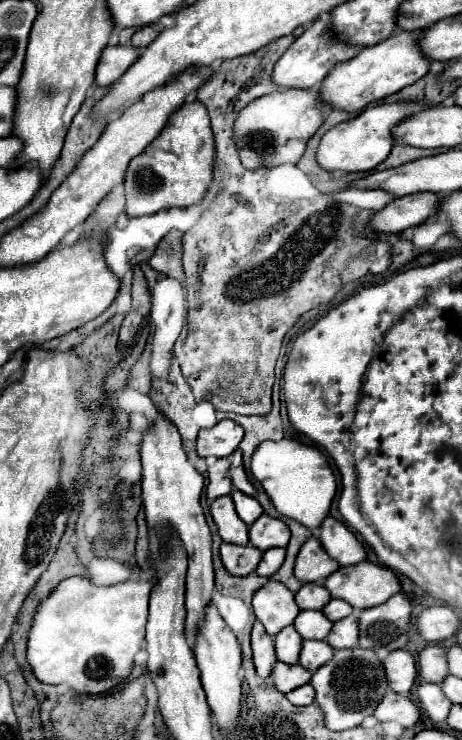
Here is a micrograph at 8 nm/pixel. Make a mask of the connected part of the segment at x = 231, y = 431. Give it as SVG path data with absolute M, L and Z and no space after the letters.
M230 419L218 421L210 429L200 429L198 433L198 455L200 457L228 457L236 451L244 437L244 429Z

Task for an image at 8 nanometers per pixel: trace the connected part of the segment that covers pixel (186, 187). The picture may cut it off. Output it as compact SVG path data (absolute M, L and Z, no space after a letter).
M184 103L166 123L162 133L144 149L142 155L134 157L124 175L126 193L126 215L142 217L154 215L170 207L192 207L198 205L214 175L216 145L210 129L210 117L202 103Z

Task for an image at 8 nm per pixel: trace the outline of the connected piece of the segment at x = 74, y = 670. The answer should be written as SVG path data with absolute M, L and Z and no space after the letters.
M68 577L64 579L54 593L40 605L30 635L28 635L28 663L32 665L34 675L42 683L60 685L66 683L78 693L98 695L106 693L118 683L122 683L134 667L134 655L142 649L144 627L148 617L148 599L156 581L124 581L118 585L100 587L94 585L88 577Z

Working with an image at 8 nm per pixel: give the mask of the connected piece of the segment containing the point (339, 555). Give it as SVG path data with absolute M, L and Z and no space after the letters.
M328 517L320 527L320 543L324 545L326 553L344 565L356 565L366 561L366 549L356 539L356 535L334 517Z

